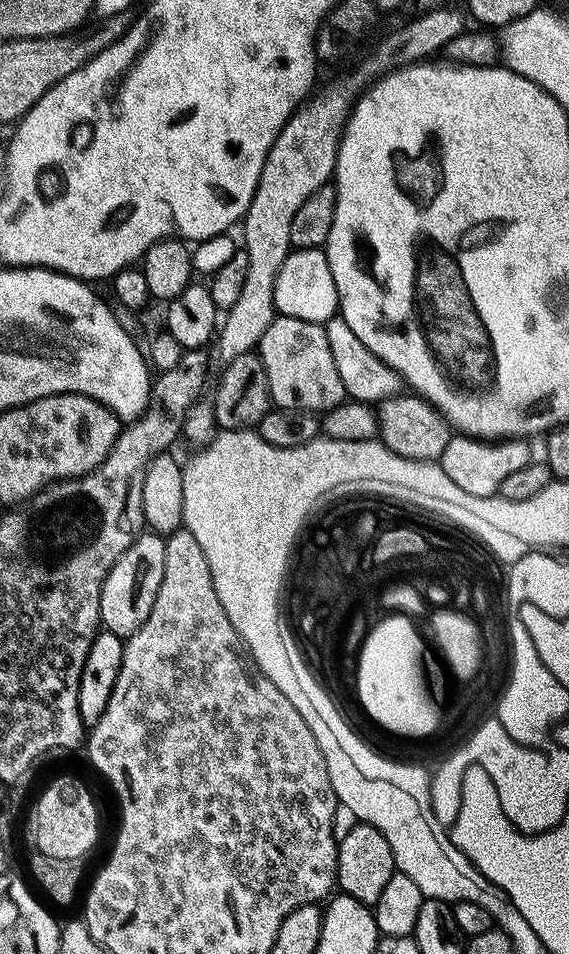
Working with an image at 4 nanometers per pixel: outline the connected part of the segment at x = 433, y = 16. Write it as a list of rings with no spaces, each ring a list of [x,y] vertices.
[[[443,6],[419,13],[415,17],[417,20],[394,29],[361,68],[330,81],[320,93],[317,91],[311,99],[301,104],[288,119],[274,146],[268,151],[254,198],[242,221],[243,251],[248,258],[246,286],[242,288],[238,302],[227,309],[225,316],[228,317],[225,320],[223,317],[222,327],[215,337],[216,356],[220,362],[253,351],[259,345],[262,334],[266,334],[266,326],[270,326],[270,322],[276,319],[278,313],[274,306],[274,282],[278,278],[282,262],[286,262],[288,253],[293,251],[290,222],[294,222],[298,206],[302,206],[302,202],[306,202],[314,190],[333,179],[340,137],[344,135],[344,127],[348,124],[353,104],[377,77],[387,73],[393,66],[424,62],[435,57],[432,56],[435,52],[436,55],[443,53],[450,38],[458,38],[458,34],[466,31],[466,16],[461,9],[460,12],[456,8]]]

